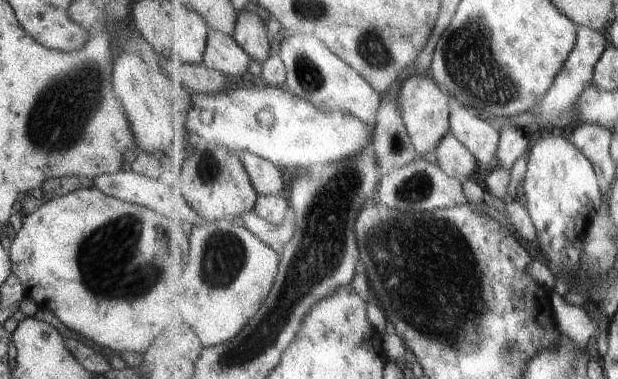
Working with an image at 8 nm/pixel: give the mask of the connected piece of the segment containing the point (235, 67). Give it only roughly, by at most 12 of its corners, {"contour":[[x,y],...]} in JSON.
{"contour":[[210,28],[207,68],[235,82],[247,72],[248,52],[228,34]]}

